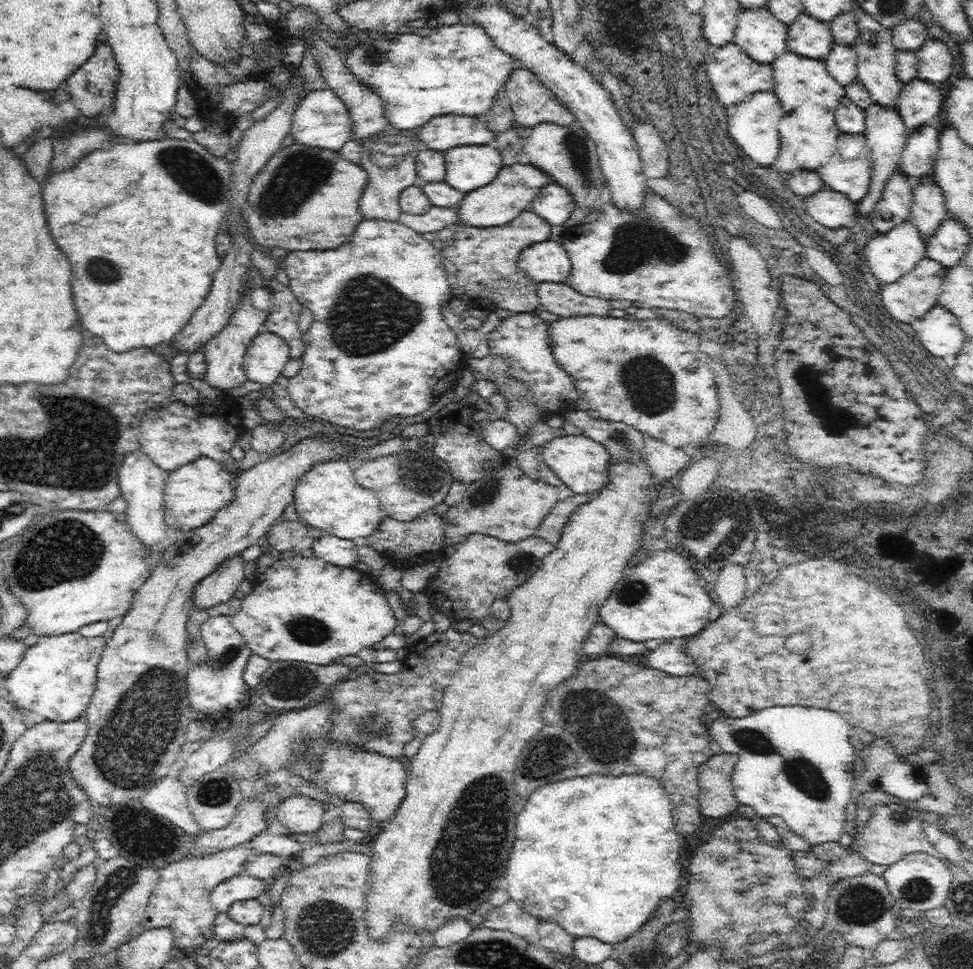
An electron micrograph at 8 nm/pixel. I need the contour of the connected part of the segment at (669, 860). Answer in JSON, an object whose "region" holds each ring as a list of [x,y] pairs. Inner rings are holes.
{"region":[[[622,774],[622,776],[574,776],[568,780],[558,780],[554,784],[542,786],[534,790],[528,798],[524,812],[518,814],[516,820],[516,844],[510,852],[505,878],[508,881],[508,893],[527,913],[542,919],[556,921],[564,930],[574,937],[592,936],[601,942],[618,944],[628,940],[632,933],[636,933],[642,925],[653,915],[662,898],[672,897],[678,890],[680,879],[680,841],[679,834],[675,831],[675,822],[672,821],[672,804],[667,790],[654,779],[644,774]]]}

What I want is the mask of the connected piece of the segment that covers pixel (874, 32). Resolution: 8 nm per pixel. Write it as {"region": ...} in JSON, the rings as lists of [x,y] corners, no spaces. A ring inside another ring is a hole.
{"region":[[[854,2],[853,11],[856,14],[856,24],[858,25],[859,35],[853,46],[857,54],[857,80],[860,81],[869,96],[876,104],[896,109],[896,104],[902,92],[902,82],[895,73],[895,54],[891,39],[891,29],[882,26],[875,18],[866,14],[862,7]]]}

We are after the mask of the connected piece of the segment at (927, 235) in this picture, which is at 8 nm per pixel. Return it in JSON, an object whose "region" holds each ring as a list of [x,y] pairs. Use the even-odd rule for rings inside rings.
{"region":[[[929,175],[913,184],[912,193],[913,202],[908,219],[914,223],[922,239],[927,241],[937,232],[942,221],[949,216],[943,192],[933,176]]]}

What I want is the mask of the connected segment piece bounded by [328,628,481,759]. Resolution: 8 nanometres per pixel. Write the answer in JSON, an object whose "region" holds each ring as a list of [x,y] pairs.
{"region":[[[454,628],[445,632],[434,631],[412,645],[408,645],[404,669],[397,674],[380,674],[380,672],[368,667],[364,674],[356,680],[338,682],[331,689],[335,712],[333,713],[333,726],[330,734],[328,734],[328,741],[334,739],[346,741],[350,745],[358,746],[358,749],[376,751],[387,757],[404,759],[404,745],[414,738],[411,728],[414,720],[427,711],[440,710],[445,689],[450,685],[450,680],[457,674],[459,663],[466,652],[470,648],[474,648],[480,641],[479,638],[470,635],[468,631],[460,632]]]}

